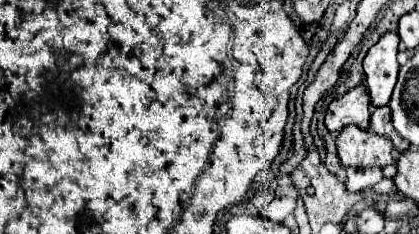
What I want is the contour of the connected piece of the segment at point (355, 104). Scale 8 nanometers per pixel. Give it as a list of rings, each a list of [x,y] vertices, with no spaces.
[[[358,85],[346,95],[334,99],[324,117],[328,131],[340,131],[346,125],[358,125],[360,129],[370,127],[370,95],[366,85]]]

